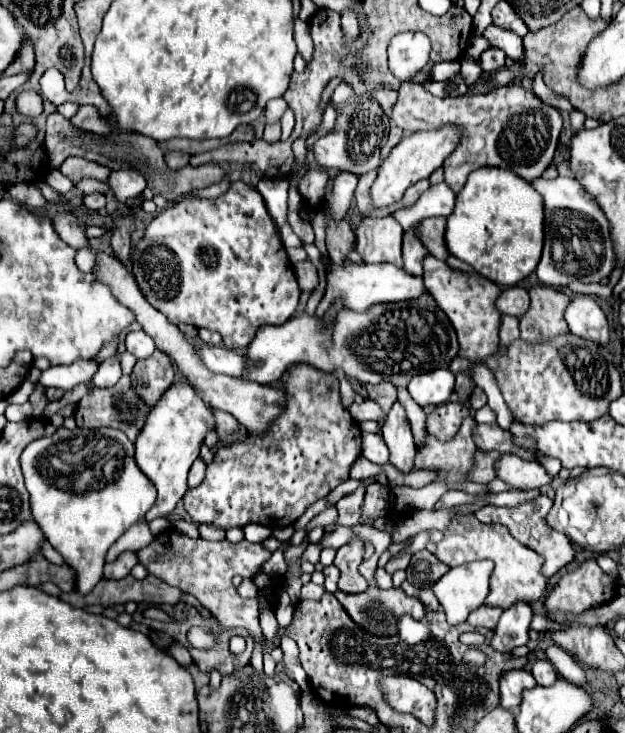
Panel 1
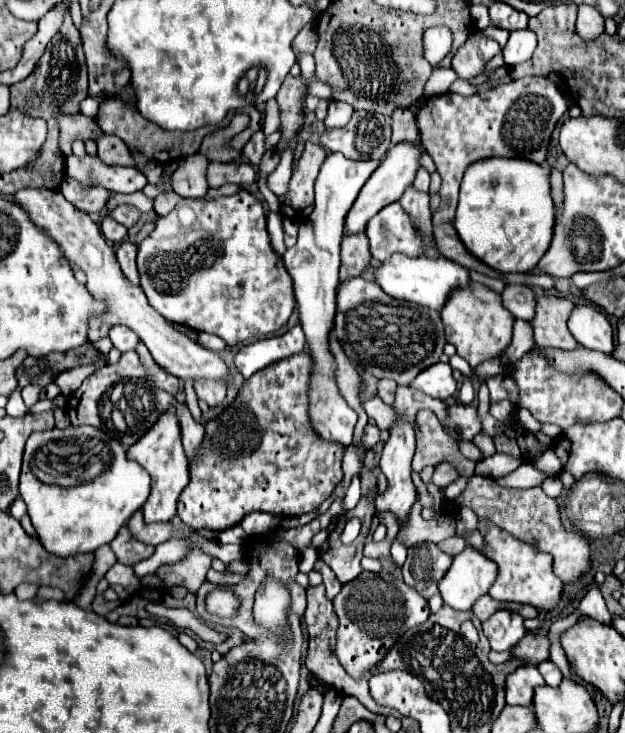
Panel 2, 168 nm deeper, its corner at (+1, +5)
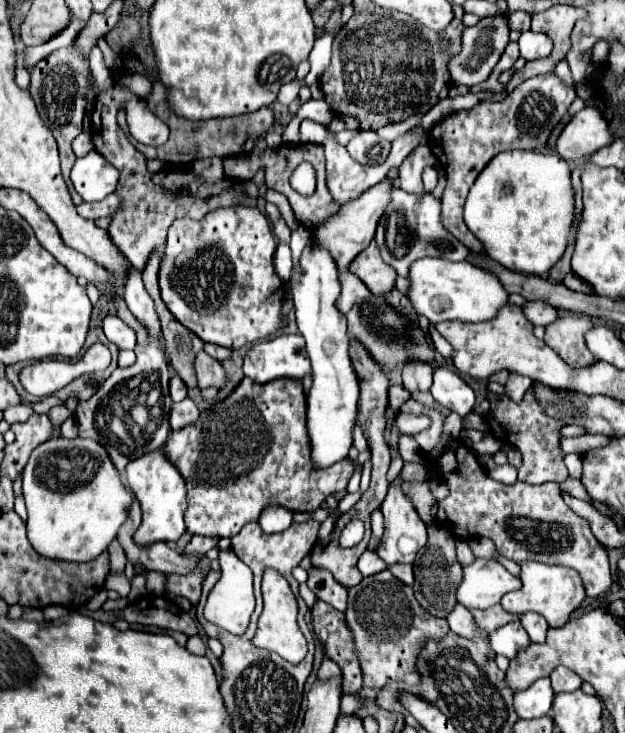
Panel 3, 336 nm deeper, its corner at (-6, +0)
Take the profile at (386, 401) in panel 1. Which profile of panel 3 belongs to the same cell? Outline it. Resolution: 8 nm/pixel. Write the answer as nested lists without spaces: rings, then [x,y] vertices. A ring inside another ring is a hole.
[[[391,386],[389,388],[389,404],[393,410],[399,410],[401,404],[405,404],[411,398],[411,394],[403,386]]]

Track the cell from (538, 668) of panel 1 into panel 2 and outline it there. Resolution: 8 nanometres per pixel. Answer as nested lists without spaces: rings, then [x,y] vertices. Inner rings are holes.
[[[542,661],[542,663],[538,665],[538,671],[540,671],[540,675],[544,677],[546,685],[550,685],[550,687],[558,687],[558,685],[560,685],[562,673],[560,673],[560,669],[558,669],[552,661]]]

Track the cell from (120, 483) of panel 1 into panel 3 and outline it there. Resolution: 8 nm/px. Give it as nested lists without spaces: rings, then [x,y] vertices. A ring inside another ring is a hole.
[[[55,438],[37,446],[23,468],[23,496],[31,546],[45,558],[69,562],[89,562],[107,550],[133,502],[105,448],[83,438]]]

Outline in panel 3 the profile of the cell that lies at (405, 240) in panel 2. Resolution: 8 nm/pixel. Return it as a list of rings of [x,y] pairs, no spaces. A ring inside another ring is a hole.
[[[393,182],[391,202],[387,204],[379,224],[377,224],[377,246],[381,250],[381,256],[387,264],[391,264],[399,276],[409,276],[409,264],[413,260],[431,256],[431,258],[445,258],[451,262],[461,262],[467,258],[469,248],[461,244],[443,224],[441,224],[441,200],[435,198],[431,192],[425,192],[423,196],[411,196],[409,192],[397,188],[397,182]]]

